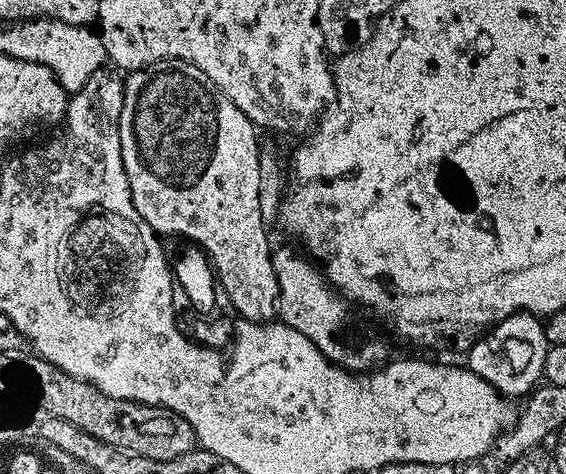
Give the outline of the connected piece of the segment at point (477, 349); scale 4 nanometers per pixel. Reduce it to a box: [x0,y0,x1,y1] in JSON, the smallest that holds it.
[465,312,548,398]

